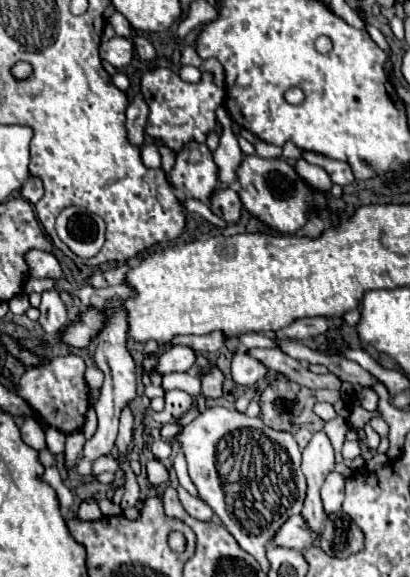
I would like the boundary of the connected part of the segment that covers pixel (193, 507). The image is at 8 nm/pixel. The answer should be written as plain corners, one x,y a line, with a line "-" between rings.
178,486
178,498
180,498
184,510
186,510
192,518
202,520
202,522
208,522
208,520
212,518
212,510
210,510
210,508
208,508
200,498
188,494
182,486

